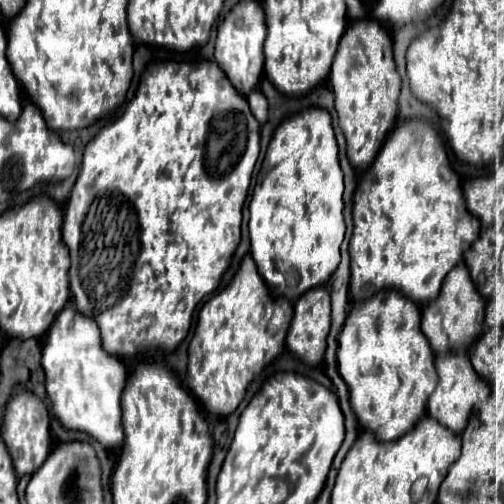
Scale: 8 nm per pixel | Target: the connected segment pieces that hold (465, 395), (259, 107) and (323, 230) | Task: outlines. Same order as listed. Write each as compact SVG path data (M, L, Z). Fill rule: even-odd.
M465 352L437 356L435 358L435 366L437 366L437 372L439 372L439 384L433 390L433 394L429 396L427 416L435 418L441 426L449 428L453 434L459 436L463 432L463 428L467 426L467 420L469 420L469 416L473 412L473 406L479 400L479 392L483 388L483 380L473 370L473 366L469 362L469 356Z
M253 90L249 96L247 96L247 102L249 102L249 108L253 112L253 116L259 120L259 124L263 126L267 122L267 100L265 96L259 92L259 90Z
M309 108L309 110L303 110L291 118L287 118L273 134L271 138L271 144L269 144L269 150L265 154L265 160L263 160L263 166L259 170L259 176L257 176L257 186L255 186L255 192L253 192L253 200L249 204L249 212L251 212L251 218L249 218L249 240L251 240L251 258L255 260L257 268L259 268L259 274L263 276L263 280L267 282L267 286L271 288L271 292L275 292L275 296L283 296L287 298L289 302L295 302L303 292L319 286L319 284L327 284L327 280L331 278L331 272L335 272L335 268L339 266L339 260L341 260L341 252L339 252L339 246L343 242L343 236L345 236L345 218L343 218L343 208L345 208L345 202L343 202L343 172L339 168L339 150L337 150L337 142L335 142L335 134L333 134L333 126L331 126L331 114L327 110L321 110L321 108ZM287 268L297 268L299 270L299 284L295 288L289 288L287 286L287 280L285 280L285 270Z

